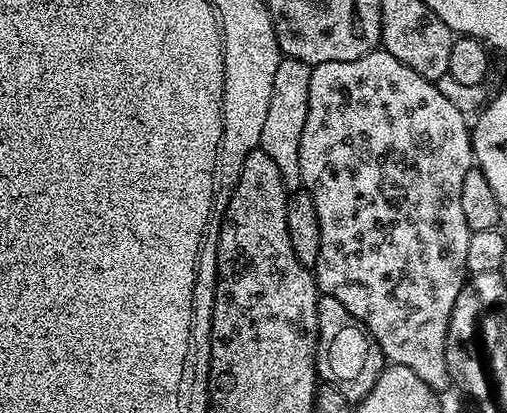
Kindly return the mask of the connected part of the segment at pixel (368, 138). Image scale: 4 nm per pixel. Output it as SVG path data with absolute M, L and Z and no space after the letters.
M380 47L373 52L363 55L359 59L351 59L350 61L332 61L331 63L323 63L322 65L312 66L310 75L310 93L307 99L307 107L305 113L305 122L302 127L302 138L299 139L298 167L301 176L301 185L311 195L311 199L315 199L315 211L319 215L319 259L315 266L315 276L317 278L318 290L326 297L334 297L339 299L339 303L343 303L343 307L347 307L347 311L351 311L351 315L359 324L364 327L366 333L369 334L372 344L381 348L381 353L386 358L386 362L394 365L402 365L403 367L411 367L411 371L415 371L415 375L419 375L419 379L423 379L423 383L427 383L427 387L431 387L434 391L442 391L441 389L450 388L451 382L448 373L445 372L445 336L447 335L447 327L451 319L451 311L455 307L455 299L459 295L461 286L467 280L467 270L465 260L467 259L467 239L471 230L467 227L467 219L463 219L463 203L461 202L461 191L463 189L463 179L467 177L467 171L474 168L473 160L473 143L471 140L471 125L461 114L461 109L444 93L443 90L437 89L434 82L423 79L423 75L419 75L415 71L411 71L411 67L407 67L407 63L399 63L399 59L395 59L395 55L391 55L386 49Z

